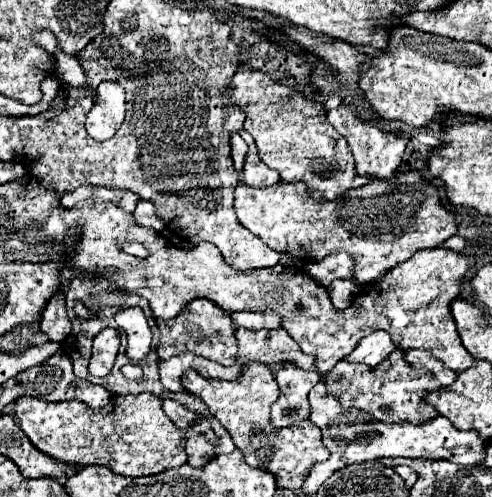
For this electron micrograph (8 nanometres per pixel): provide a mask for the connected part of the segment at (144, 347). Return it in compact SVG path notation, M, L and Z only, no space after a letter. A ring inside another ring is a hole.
M138 307L122 309L115 315L115 321L118 327L124 329L126 335L128 335L126 355L134 363L142 361L150 353L150 341L152 341L152 331L146 323L146 317L144 317L142 309L138 309Z

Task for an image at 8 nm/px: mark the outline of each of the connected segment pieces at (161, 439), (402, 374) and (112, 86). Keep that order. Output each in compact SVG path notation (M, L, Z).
M152 393L118 395L96 411L76 399L46 403L36 397L20 397L16 399L16 417L34 447L68 465L102 465L116 475L144 477L186 463L186 437L162 411L162 399Z
M396 349L376 367L340 361L324 377L324 381L328 383L328 391L340 401L342 407L356 407L368 411L378 421L396 423L408 421L415 425L438 415L438 411L430 403L426 403L424 397L426 393L444 387L434 379L430 371L418 371L412 369L408 363L404 363L404 349Z
M104 81L96 89L98 101L87 115L85 128L96 141L110 139L122 125L126 113L126 99L118 82Z

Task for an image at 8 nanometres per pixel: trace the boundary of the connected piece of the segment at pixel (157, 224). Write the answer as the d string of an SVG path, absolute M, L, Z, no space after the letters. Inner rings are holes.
M140 201L134 211L134 217L136 217L136 223L140 223L144 227L152 227L156 231L162 231L166 227L166 223L156 215L154 203L150 203L150 201Z

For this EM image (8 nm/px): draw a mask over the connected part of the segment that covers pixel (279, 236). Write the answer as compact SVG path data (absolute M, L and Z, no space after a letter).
M232 133L230 149L232 149L230 155L232 155L234 169L240 175L240 185L236 187L236 197L234 197L234 211L240 219L240 223L248 231L258 235L274 251L288 253L300 261L320 261L332 251L338 251L338 249L348 251L354 257L354 279L358 283L372 283L382 271L388 271L388 269L396 267L398 263L408 261L420 249L440 247L446 239L450 239L458 231L454 213L450 213L440 203L438 187L432 185L430 181L426 181L418 171L396 173L388 179L372 179L368 185L364 185L360 189L346 191L344 195L340 195L340 199L316 201L308 193L306 183L280 181L274 187L262 187L262 189L248 187L242 177L242 167L244 167L244 159L248 153L248 145L238 133Z

